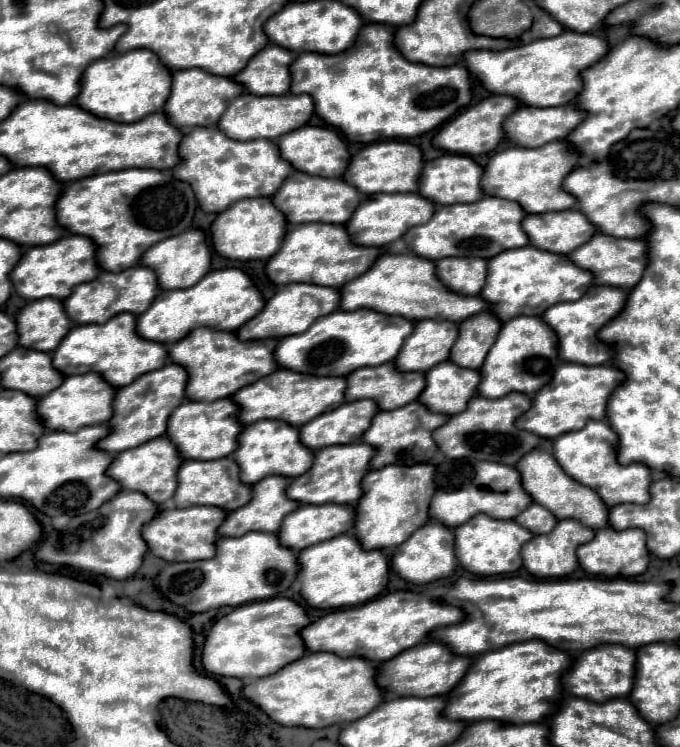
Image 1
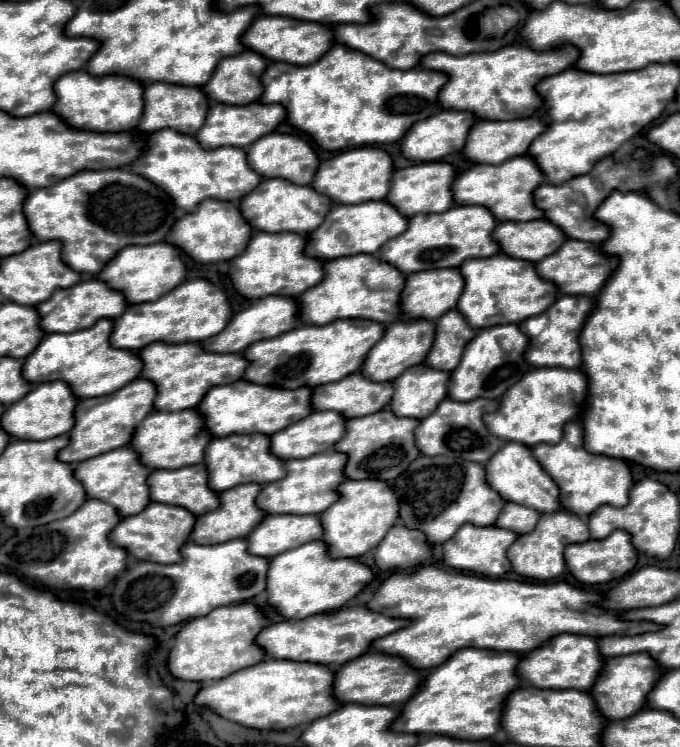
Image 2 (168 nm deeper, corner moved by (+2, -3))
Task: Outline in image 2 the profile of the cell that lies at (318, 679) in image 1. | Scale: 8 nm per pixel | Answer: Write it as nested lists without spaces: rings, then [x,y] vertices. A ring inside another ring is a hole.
[[[263,659],[261,663],[239,669],[225,679],[203,685],[193,703],[243,727],[281,731],[295,725],[307,725],[309,721],[337,709],[337,701],[329,697],[329,685],[333,685],[333,669],[327,665]]]

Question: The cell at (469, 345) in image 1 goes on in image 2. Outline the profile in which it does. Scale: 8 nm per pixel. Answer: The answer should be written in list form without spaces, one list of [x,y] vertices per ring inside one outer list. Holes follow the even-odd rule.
[[[457,309],[441,315],[439,321],[435,321],[435,329],[433,349],[425,357],[425,365],[449,373],[459,365],[463,347],[473,339],[475,331],[467,325],[465,317]]]

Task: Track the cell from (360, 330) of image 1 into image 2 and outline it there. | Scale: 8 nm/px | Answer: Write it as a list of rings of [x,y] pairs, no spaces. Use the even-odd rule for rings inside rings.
[[[339,319],[329,325],[303,325],[279,337],[257,341],[243,351],[249,361],[243,379],[255,385],[269,385],[281,389],[317,387],[329,381],[339,381],[361,369],[369,349],[383,337],[383,325],[367,319]]]

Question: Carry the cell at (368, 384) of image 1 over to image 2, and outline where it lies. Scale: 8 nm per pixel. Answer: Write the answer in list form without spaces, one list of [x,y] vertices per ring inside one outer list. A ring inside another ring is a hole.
[[[351,373],[341,381],[319,385],[313,389],[313,411],[331,409],[343,417],[365,417],[365,413],[377,413],[389,405],[393,395],[391,383],[377,383],[361,373]]]

